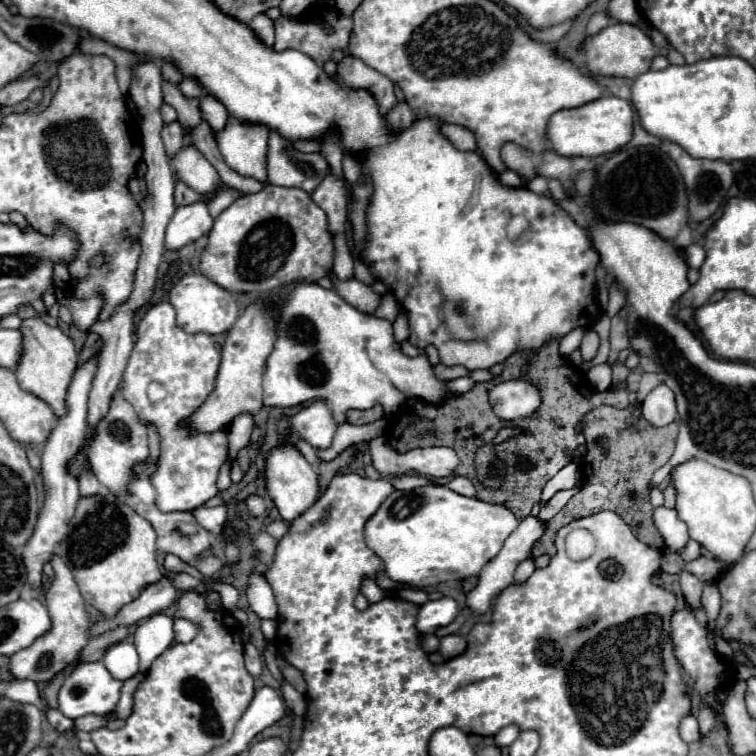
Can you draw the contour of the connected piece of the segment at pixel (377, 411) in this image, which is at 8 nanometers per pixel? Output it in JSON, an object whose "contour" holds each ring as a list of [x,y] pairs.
{"contour":[[[374,406],[374,408],[368,408],[368,410],[350,410],[348,412],[348,420],[350,424],[370,424],[370,422],[376,422],[384,416],[384,410],[382,406]]]}

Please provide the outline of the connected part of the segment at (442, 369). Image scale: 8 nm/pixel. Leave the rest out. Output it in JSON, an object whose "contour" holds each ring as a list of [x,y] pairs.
{"contour":[[[436,364],[434,366],[438,378],[442,380],[454,380],[460,376],[470,376],[470,370],[466,366],[444,366],[444,364]]]}

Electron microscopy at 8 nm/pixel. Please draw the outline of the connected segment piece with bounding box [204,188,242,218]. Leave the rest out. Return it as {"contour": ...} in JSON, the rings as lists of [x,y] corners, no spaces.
{"contour":[[[228,188],[228,190],[216,194],[216,196],[210,198],[210,200],[204,200],[204,202],[206,202],[210,214],[216,218],[216,216],[218,216],[222,210],[226,210],[238,196],[242,196],[242,192],[238,192],[238,190],[230,190],[230,188]]]}

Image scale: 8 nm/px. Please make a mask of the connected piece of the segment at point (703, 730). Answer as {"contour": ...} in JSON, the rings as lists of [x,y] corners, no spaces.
{"contour":[[[704,706],[704,708],[698,710],[696,718],[698,718],[698,722],[700,722],[700,734],[702,734],[702,736],[708,736],[708,732],[710,732],[710,728],[712,728],[712,724],[714,724],[716,712],[714,712],[712,708]]]}

